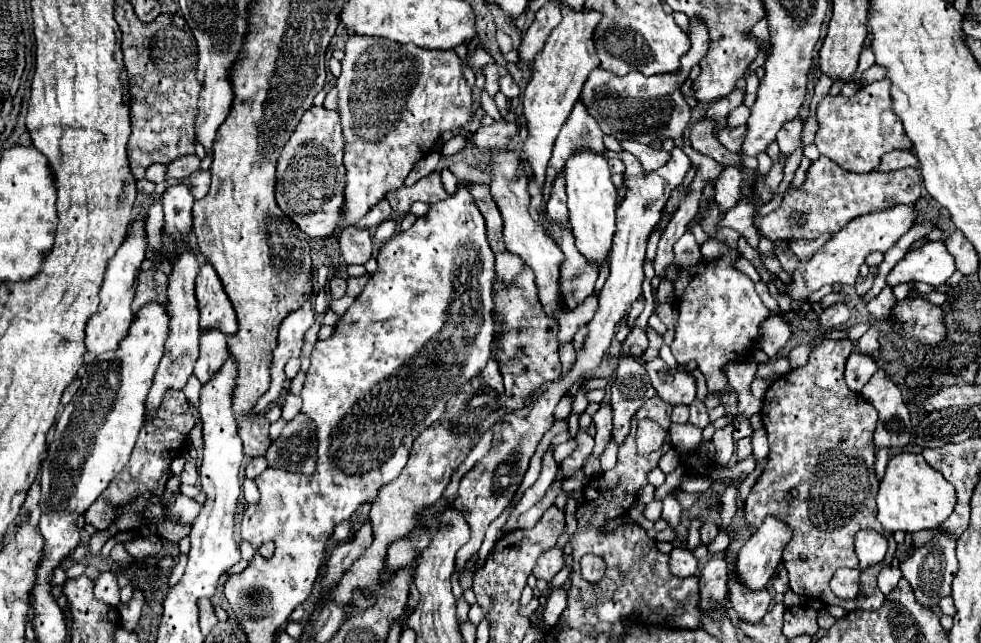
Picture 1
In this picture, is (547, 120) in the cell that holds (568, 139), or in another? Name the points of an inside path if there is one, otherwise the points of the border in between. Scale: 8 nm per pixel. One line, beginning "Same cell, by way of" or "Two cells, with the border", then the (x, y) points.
Two cells, with the border (545, 204), (542, 199), (542, 187), (545, 183), (555, 140), (561, 131), (562, 125), (568, 120), (576, 101), (580, 99)

